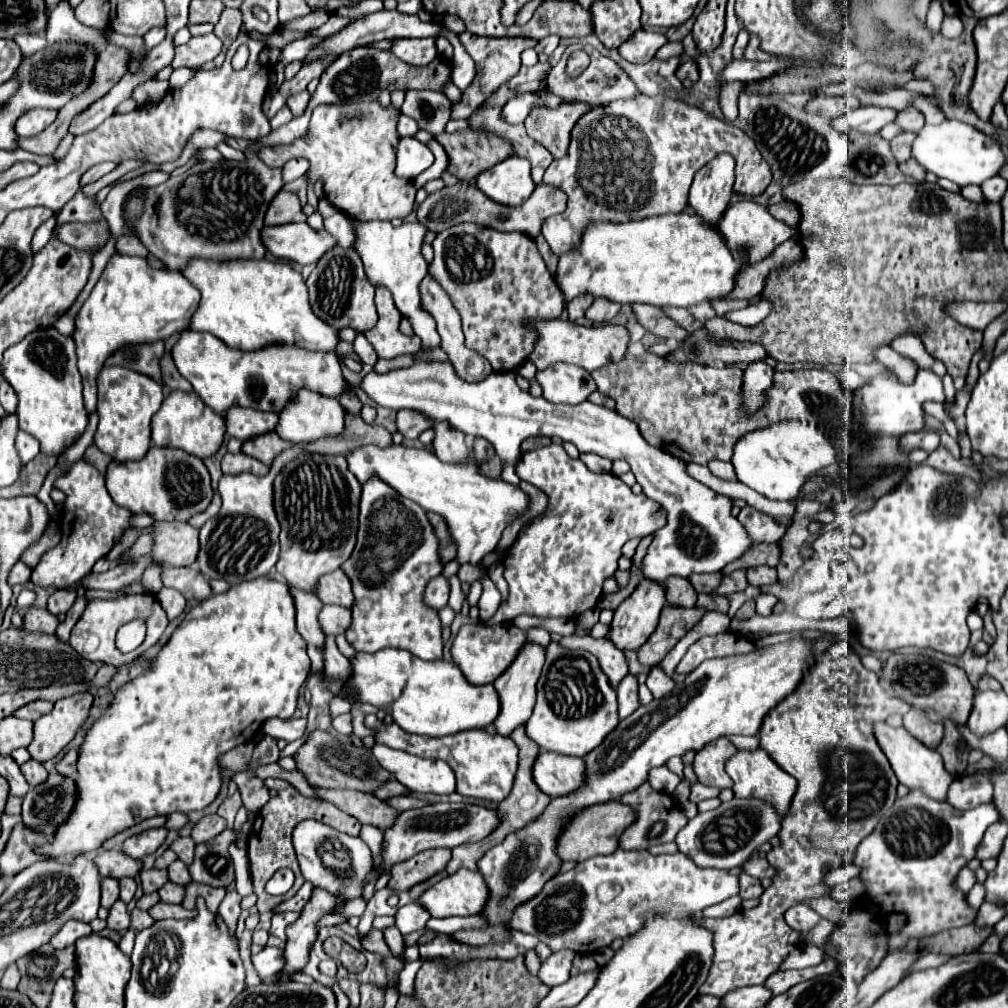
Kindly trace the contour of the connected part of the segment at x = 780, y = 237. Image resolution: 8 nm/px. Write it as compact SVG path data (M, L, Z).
M748 198L738 200L738 202L730 202L730 206L726 208L726 212L722 214L722 218L720 218L720 222L718 222L718 232L726 238L726 244L728 244L730 248L736 248L736 246L740 246L740 244L750 246L752 250L746 250L746 254L744 254L746 262L750 262L750 264L754 264L754 262L766 258L766 256L768 256L778 244L782 244L784 240L790 240L790 238L798 236L798 230L796 230L796 228L792 228L792 226L784 224L782 220L774 218L774 216L768 212L766 206L762 206L762 204L754 202L754 200L748 200Z

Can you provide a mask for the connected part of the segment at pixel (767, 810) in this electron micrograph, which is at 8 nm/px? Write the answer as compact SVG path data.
M732 798L730 802L722 802L716 810L700 812L678 832L676 844L678 850L690 856L702 868L726 868L732 870L742 866L764 842L778 836L782 828L782 818L770 802L762 802L758 798Z

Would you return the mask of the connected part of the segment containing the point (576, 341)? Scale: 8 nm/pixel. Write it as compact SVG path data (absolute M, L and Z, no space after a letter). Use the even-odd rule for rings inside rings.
M550 320L550 322L536 322L536 332L540 334L538 346L528 356L538 370L548 368L554 362L576 364L588 372L602 368L610 362L620 362L626 356L626 348L630 342L630 332L618 324L602 324L602 326L580 326L574 322L564 320Z

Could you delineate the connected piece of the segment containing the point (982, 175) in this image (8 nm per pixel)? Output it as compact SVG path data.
M944 120L940 124L924 124L912 142L912 158L924 166L928 172L934 172L938 178L948 178L958 186L964 184L982 184L984 180L998 174L1006 164L1000 144L976 130L974 126L960 120Z

